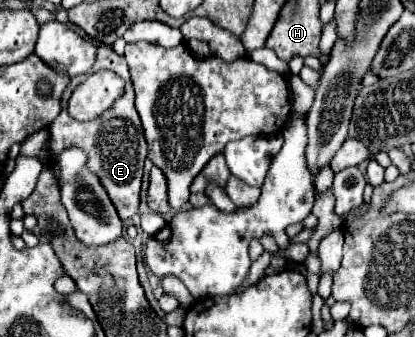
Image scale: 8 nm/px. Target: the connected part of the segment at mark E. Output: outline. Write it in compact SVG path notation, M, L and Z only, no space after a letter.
M100 45L92 69L94 71L98 71L98 69L110 69L116 75L120 75L122 79L126 79L128 81L126 93L120 99L116 99L116 103L112 105L112 109L104 111L100 117L96 117L92 121L86 121L86 123L78 123L78 121L74 121L68 115L66 101L72 95L70 91L74 91L76 85L82 83L88 77L88 73L72 77L70 85L66 87L66 91L62 95L64 97L62 111L56 117L56 121L52 123L52 127L50 127L50 143L48 143L50 165L52 165L52 171L54 171L54 177L60 181L60 167L58 167L60 153L64 153L64 149L70 149L72 145L76 145L78 149L86 149L86 153L88 153L88 169L92 169L92 173L96 173L96 177L100 177L100 183L104 185L104 189L106 189L110 201L114 203L120 219L126 221L126 219L134 217L136 211L138 211L142 167L144 167L144 161L146 161L148 145L146 145L146 137L144 137L144 131L142 131L142 123L140 123L138 111L134 109L134 89L130 85L130 73L128 73L128 65L126 65L124 57L116 55L112 51L112 47L108 47L108 45Z

